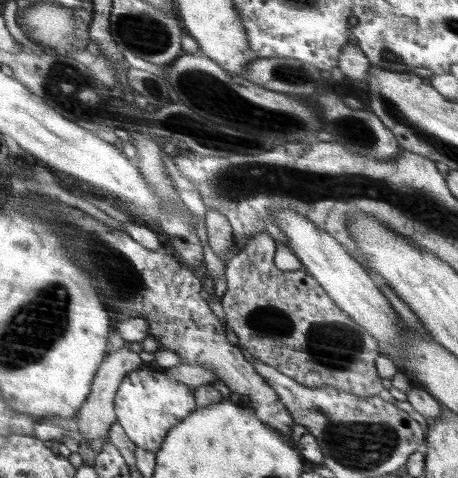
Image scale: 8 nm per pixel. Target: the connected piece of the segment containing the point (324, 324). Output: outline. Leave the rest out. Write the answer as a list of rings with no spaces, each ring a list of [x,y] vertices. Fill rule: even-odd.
[[[260,232],[250,237],[246,246],[226,264],[227,289],[220,302],[226,313],[227,325],[240,338],[239,345],[246,348],[253,360],[273,365],[282,375],[293,377],[294,381],[307,388],[336,388],[362,398],[378,396],[386,402],[388,398],[394,400],[390,392],[380,384],[380,376],[374,366],[374,360],[380,356],[378,339],[370,335],[362,325],[358,325],[346,311],[342,311],[305,269],[300,272],[283,271],[277,267],[275,259],[274,240],[268,233]]]

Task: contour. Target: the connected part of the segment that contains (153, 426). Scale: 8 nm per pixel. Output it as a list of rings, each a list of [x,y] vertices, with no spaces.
[[[138,369],[132,372],[120,386],[117,403],[119,423],[138,447],[158,453],[166,443],[170,431],[199,410],[197,390],[190,384],[173,380],[166,372]]]

